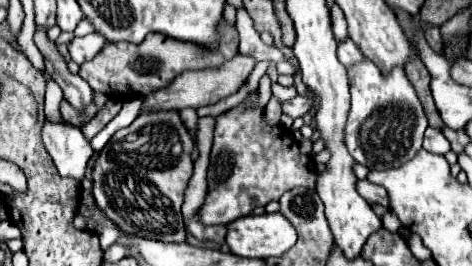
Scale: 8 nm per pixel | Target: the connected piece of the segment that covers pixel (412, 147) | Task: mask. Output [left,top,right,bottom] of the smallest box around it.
[345,60,427,170]

